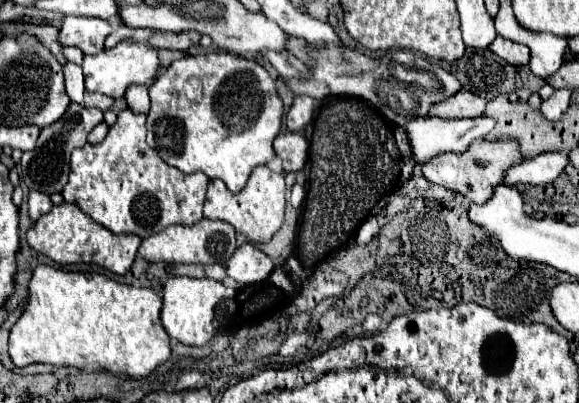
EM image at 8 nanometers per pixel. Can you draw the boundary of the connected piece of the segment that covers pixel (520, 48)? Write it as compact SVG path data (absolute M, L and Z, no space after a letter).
M499 35L496 36L488 48L513 66L527 65L530 61L530 50L527 46L515 43Z

